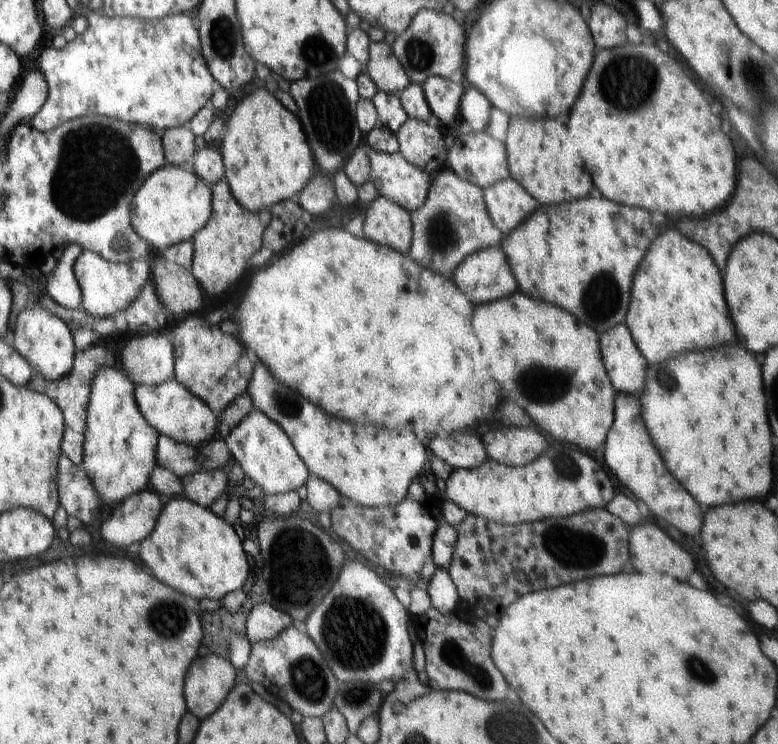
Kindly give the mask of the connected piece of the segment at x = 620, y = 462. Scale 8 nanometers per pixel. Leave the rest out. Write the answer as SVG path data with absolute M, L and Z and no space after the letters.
M618 393L615 397L615 418L605 443L606 464L627 489L648 505L655 518L663 518L686 536L701 535L704 512L700 510L698 502L668 472L662 456L644 426L640 406L641 402L637 396Z

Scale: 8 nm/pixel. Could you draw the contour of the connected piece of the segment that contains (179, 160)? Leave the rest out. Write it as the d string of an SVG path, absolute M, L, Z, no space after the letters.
M188 125L167 128L161 132L161 138L166 164L180 165L184 162L193 162L196 152L195 136Z

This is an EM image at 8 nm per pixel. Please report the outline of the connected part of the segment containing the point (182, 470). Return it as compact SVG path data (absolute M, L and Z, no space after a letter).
M159 436L156 445L157 464L174 472L180 479L202 470L198 446L174 442L168 436Z

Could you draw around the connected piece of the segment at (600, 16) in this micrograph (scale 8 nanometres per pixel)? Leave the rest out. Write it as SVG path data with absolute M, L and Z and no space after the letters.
M600 2L592 6L592 16L590 16L588 26L598 46L616 48L616 46L626 44L624 30L627 24L624 16L616 8L600 4Z

